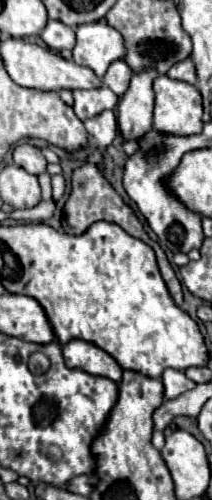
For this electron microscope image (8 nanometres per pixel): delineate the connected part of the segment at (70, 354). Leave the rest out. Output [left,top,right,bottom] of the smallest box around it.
[63,339,123,383]

